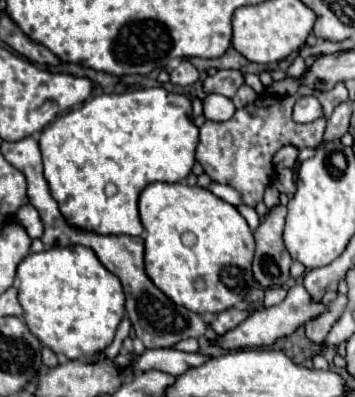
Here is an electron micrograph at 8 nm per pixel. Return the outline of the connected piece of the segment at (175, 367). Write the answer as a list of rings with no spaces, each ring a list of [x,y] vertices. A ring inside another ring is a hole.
[[[145,349],[133,363],[131,373],[135,371],[149,371],[149,369],[159,369],[165,373],[171,373],[175,377],[183,375],[187,369],[195,365],[203,365],[211,357],[201,355],[201,353],[185,353],[177,349]]]

